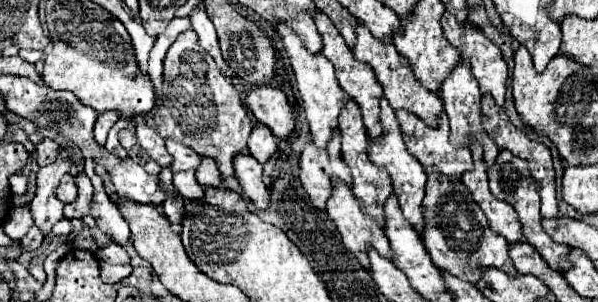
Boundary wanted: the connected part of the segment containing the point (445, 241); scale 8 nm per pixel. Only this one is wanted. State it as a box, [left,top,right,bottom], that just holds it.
[422,173,518,283]

